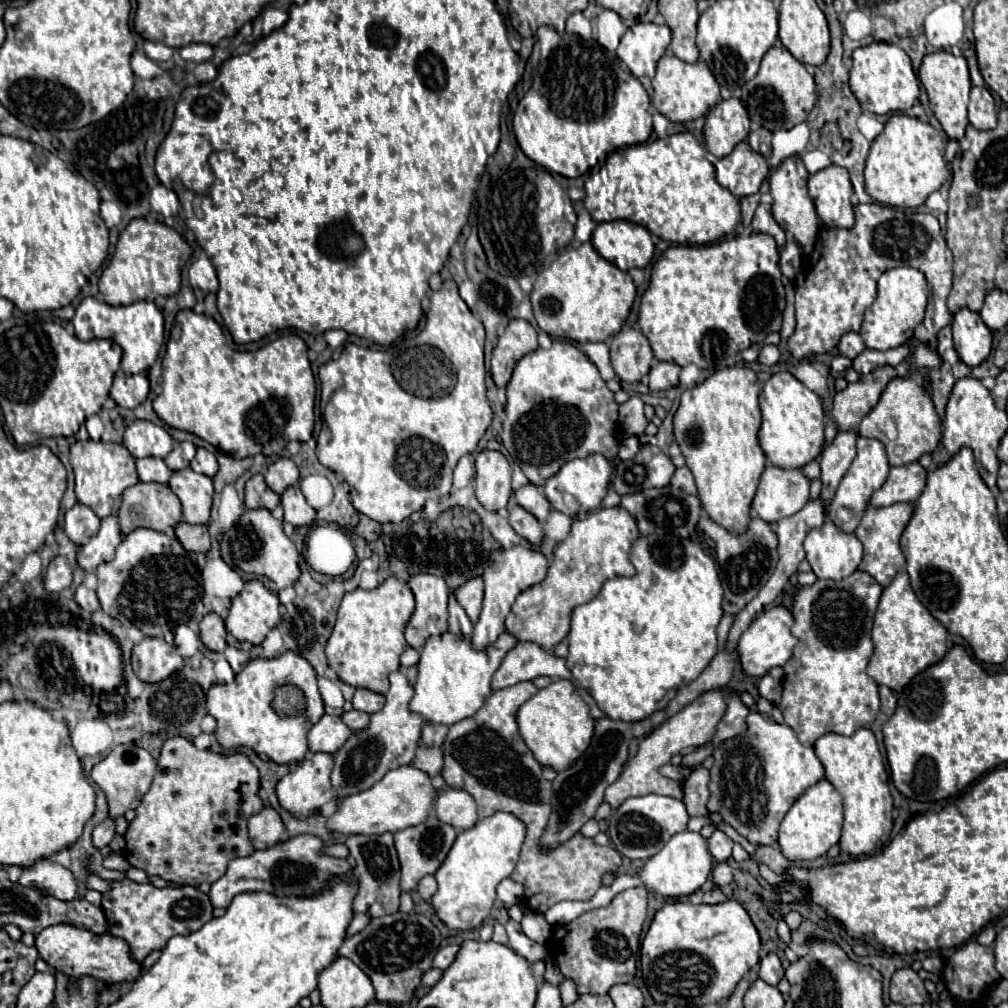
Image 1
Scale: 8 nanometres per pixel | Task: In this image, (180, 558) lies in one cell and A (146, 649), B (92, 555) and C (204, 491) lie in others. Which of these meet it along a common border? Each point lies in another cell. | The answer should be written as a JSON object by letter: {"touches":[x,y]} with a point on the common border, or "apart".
{"A":{"touches":[156,636]},"B":{"touches":[114,554]},"C":"apart"}

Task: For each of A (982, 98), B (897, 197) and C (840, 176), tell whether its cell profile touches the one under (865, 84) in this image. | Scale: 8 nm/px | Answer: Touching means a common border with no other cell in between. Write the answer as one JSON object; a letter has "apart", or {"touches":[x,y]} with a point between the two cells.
{"A":"apart","B":{"touches":[900,112]},"C":"apart"}

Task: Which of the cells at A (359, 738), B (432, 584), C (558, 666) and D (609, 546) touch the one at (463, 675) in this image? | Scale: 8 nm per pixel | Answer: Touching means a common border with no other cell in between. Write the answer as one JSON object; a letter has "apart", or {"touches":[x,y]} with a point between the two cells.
{"A":{"touches":[410,708]},"B":{"touches":[431,637]},"C":{"touches":[500,664]},"D":{"touches":[512,634]}}

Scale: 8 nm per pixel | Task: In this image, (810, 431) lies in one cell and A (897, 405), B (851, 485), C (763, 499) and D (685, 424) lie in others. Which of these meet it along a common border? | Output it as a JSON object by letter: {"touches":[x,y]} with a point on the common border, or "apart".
{"A":"apart","B":"apart","C":{"touches":[783,467]},"D":{"touches":[760,425]}}

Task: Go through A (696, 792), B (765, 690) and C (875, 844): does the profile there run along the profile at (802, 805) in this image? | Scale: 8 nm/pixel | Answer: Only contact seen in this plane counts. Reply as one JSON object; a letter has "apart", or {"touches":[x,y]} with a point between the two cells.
{"A":"apart","B":"apart","C":{"touches":[843,805]}}

